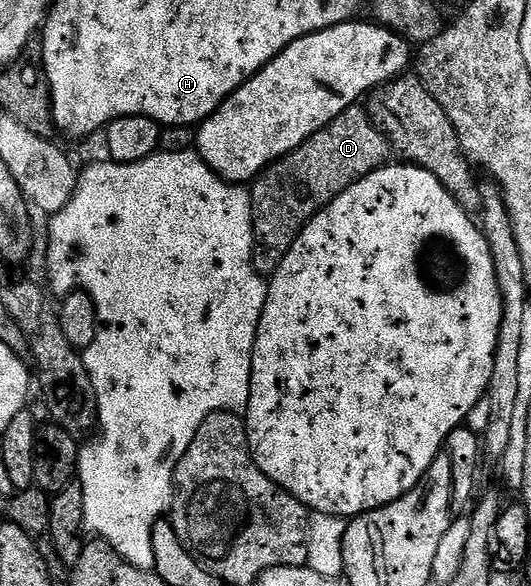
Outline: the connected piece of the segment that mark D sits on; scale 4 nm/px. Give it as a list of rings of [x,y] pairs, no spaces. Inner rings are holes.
[[[358,104],[335,116],[331,124],[315,132],[299,148],[261,171],[251,183],[255,272],[272,276],[310,220],[327,208],[335,196],[347,192],[360,178],[380,170],[390,158],[391,147],[385,133],[373,123],[368,109]]]

